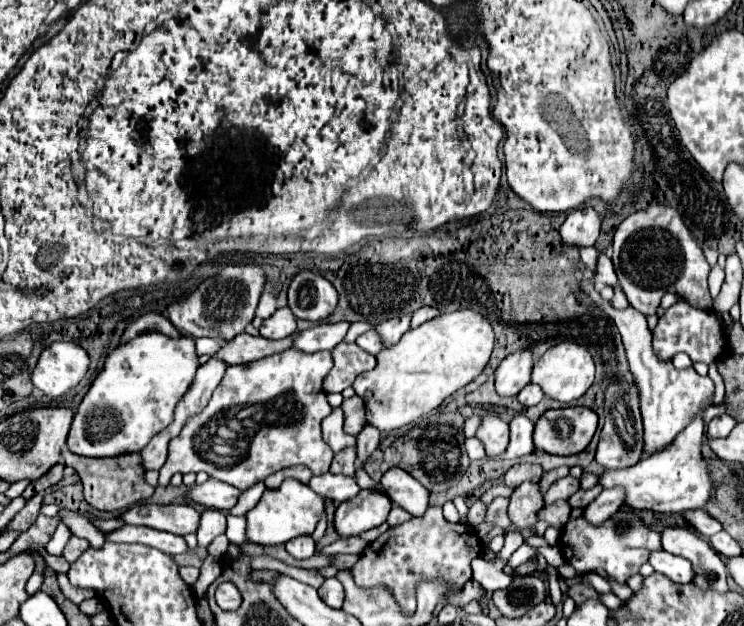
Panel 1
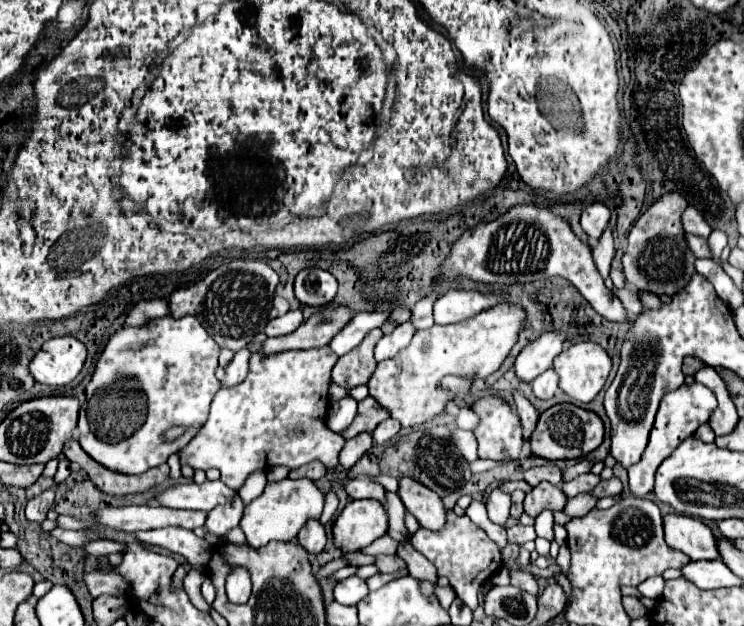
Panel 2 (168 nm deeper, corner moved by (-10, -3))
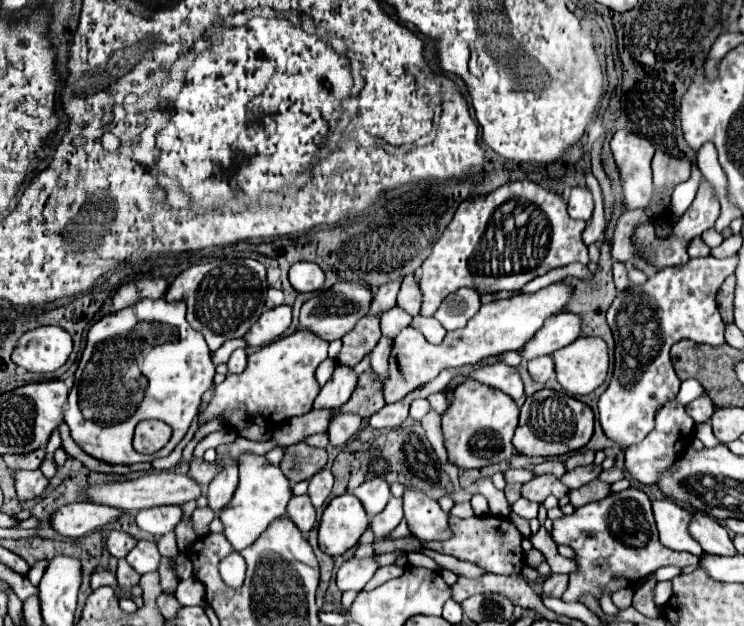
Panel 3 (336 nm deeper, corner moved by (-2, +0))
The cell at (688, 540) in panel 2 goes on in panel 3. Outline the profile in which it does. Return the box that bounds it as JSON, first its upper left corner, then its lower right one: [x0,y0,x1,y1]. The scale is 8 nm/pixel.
[654,500,704,556]

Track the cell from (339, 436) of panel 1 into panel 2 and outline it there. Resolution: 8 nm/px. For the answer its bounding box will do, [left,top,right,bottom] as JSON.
[326,393,356,433]

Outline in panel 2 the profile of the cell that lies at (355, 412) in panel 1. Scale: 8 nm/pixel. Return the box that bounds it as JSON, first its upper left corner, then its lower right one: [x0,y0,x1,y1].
[344,397,388,439]

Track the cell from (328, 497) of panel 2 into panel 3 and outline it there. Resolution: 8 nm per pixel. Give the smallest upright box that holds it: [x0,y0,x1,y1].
[308,468,332,508]

